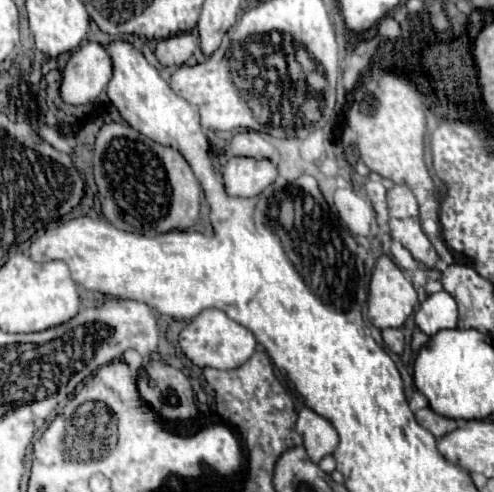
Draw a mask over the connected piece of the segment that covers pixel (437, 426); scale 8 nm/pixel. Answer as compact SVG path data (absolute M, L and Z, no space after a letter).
M421 408L421 410L417 410L417 412L415 412L415 418L417 418L417 422L419 422L423 428L427 428L435 438L441 438L443 434L447 434L447 432L451 432L451 430L457 428L457 422L455 422L453 418L445 418L445 416L441 416L441 414L433 412L431 408Z

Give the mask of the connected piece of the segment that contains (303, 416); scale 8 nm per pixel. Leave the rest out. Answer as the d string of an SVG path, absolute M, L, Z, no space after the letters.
M303 408L299 412L299 420L297 420L297 432L301 434L303 438L303 446L309 454L309 458L317 464L323 456L329 456L333 454L333 450L337 448L339 444L339 434L335 430L335 426L315 414L313 410L309 408Z

